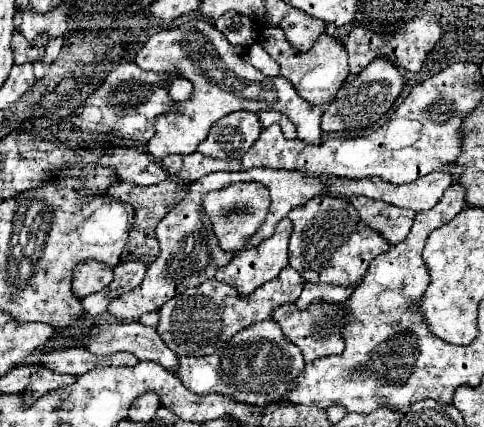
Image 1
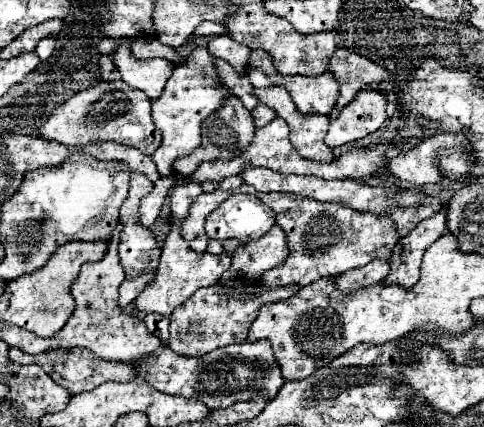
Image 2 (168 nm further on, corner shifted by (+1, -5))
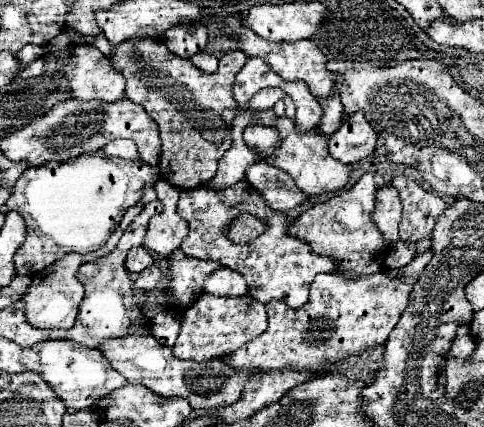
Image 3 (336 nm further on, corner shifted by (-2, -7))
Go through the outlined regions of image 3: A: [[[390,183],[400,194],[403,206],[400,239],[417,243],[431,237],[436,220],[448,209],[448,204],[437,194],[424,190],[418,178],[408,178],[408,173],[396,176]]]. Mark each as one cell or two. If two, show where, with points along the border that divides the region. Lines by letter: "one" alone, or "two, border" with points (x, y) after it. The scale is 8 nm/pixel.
A: one

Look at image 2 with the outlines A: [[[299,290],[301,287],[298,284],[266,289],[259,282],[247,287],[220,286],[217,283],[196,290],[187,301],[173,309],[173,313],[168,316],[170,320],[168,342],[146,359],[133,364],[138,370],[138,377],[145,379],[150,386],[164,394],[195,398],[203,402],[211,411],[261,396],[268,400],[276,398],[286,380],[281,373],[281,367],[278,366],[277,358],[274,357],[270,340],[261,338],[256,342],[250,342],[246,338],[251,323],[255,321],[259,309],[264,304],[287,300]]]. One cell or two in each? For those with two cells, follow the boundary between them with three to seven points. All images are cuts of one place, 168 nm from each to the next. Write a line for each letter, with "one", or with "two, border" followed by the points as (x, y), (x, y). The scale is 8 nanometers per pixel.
A: two, border (246, 339), (217, 347), (196, 357), (181, 355), (165, 344)

